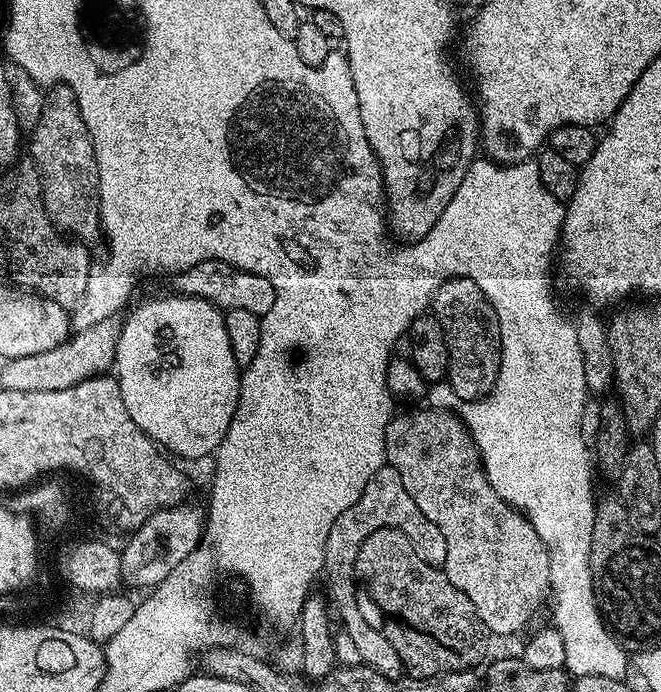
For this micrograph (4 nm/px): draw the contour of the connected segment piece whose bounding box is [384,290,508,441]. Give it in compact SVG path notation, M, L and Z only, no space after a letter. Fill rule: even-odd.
M439 290L428 292L428 300L424 303L424 308L420 308L420 312L416 312L416 316L412 316L412 320L408 320L408 324L404 324L404 332L400 332L400 336L396 336L396 340L392 340L392 348L388 348L388 360L384 360L384 392L386 393L385 398L388 400L388 420L384 423L384 432L385 434L389 432L392 424L396 420L400 420L400 417L434 410L436 415L444 415L450 417L451 420L456 420L456 423L460 424L460 429L466 430L466 434L473 441L476 439L476 432L472 432L472 424L468 424L468 420L464 420L464 404L484 404L484 400L488 400L488 404L492 404L492 396L496 396L496 384L500 384L500 375L502 369L504 369L504 352L508 352L508 348L504 348L504 327L497 322L496 376L492 376L492 384L488 384L488 388L484 388L484 392L480 392L480 396L460 396L460 392L456 392L456 384L452 384L452 344L448 344L448 328L444 328L444 320L440 320L440 312L436 312L436 296L440 296ZM417 320L431 320L440 330L445 354L444 370L440 373L440 376L425 376L416 362L413 328ZM393 366L406 366L417 378L416 393L411 395L410 398L406 398L400 391L392 388L390 369Z

